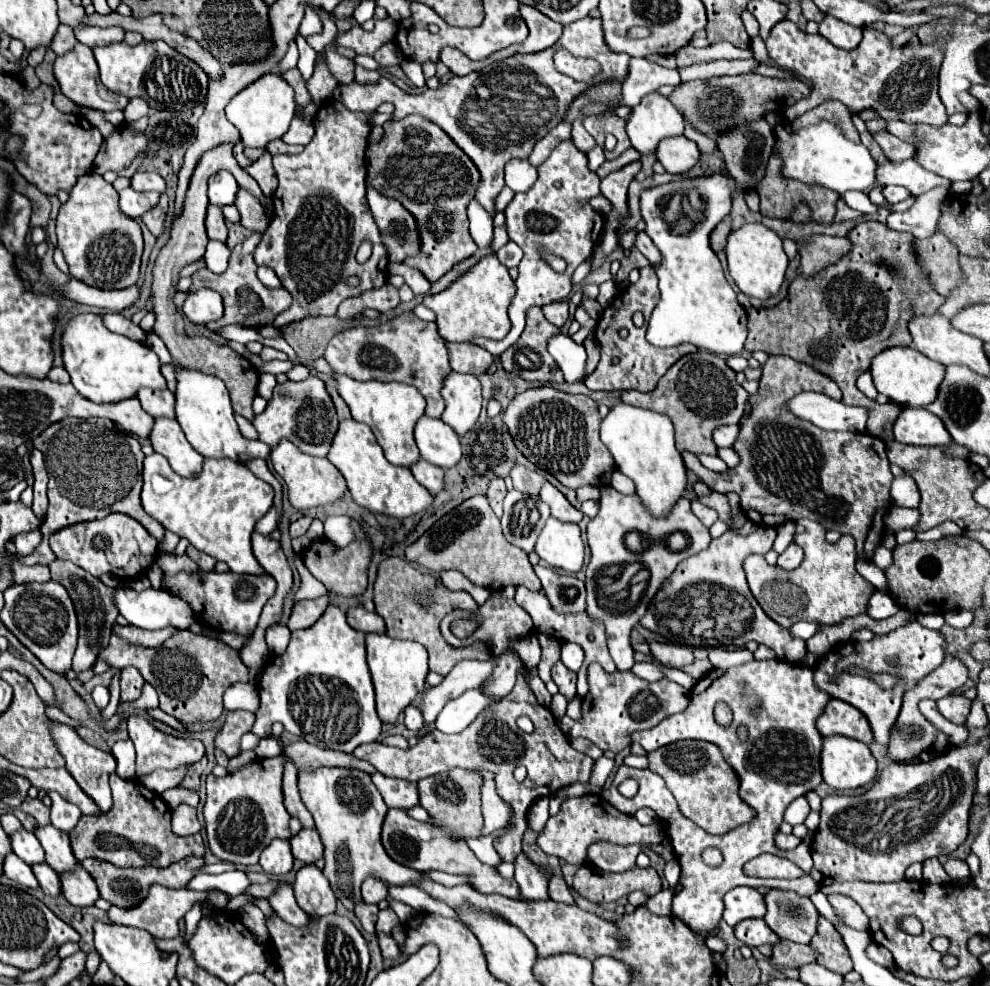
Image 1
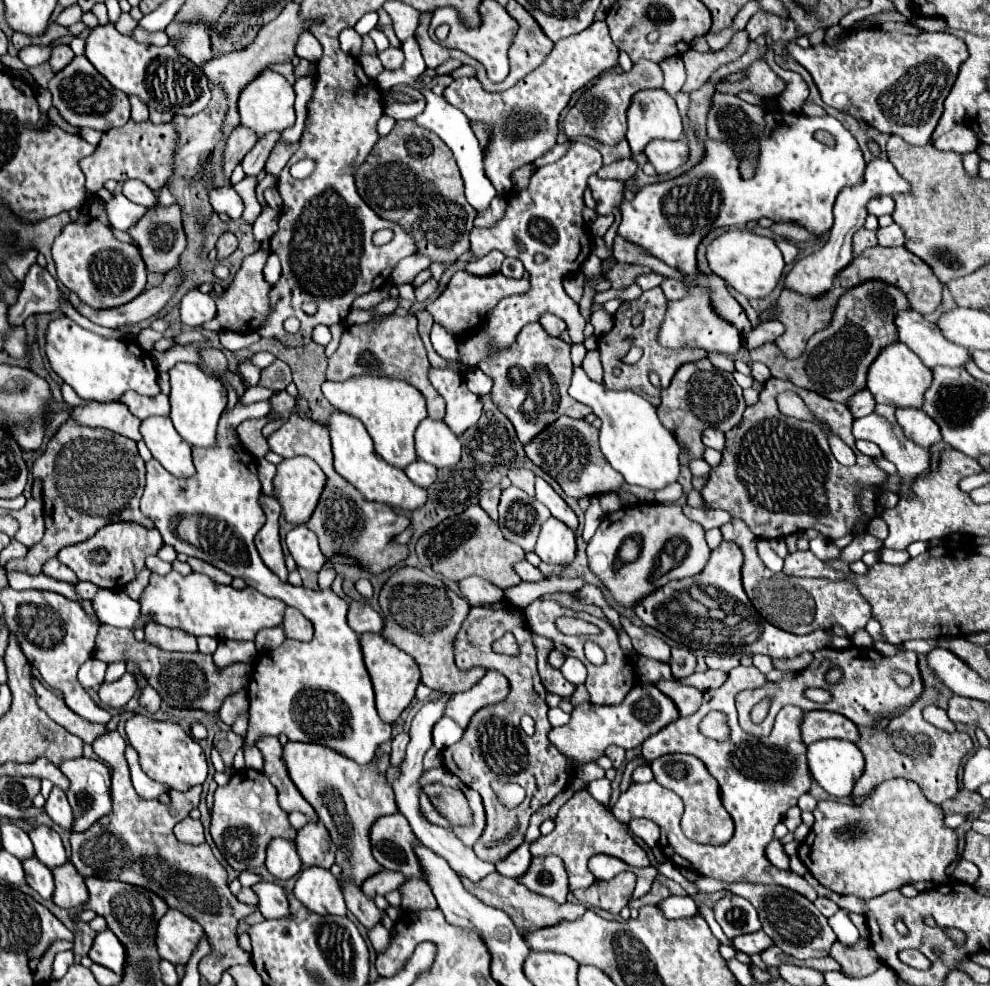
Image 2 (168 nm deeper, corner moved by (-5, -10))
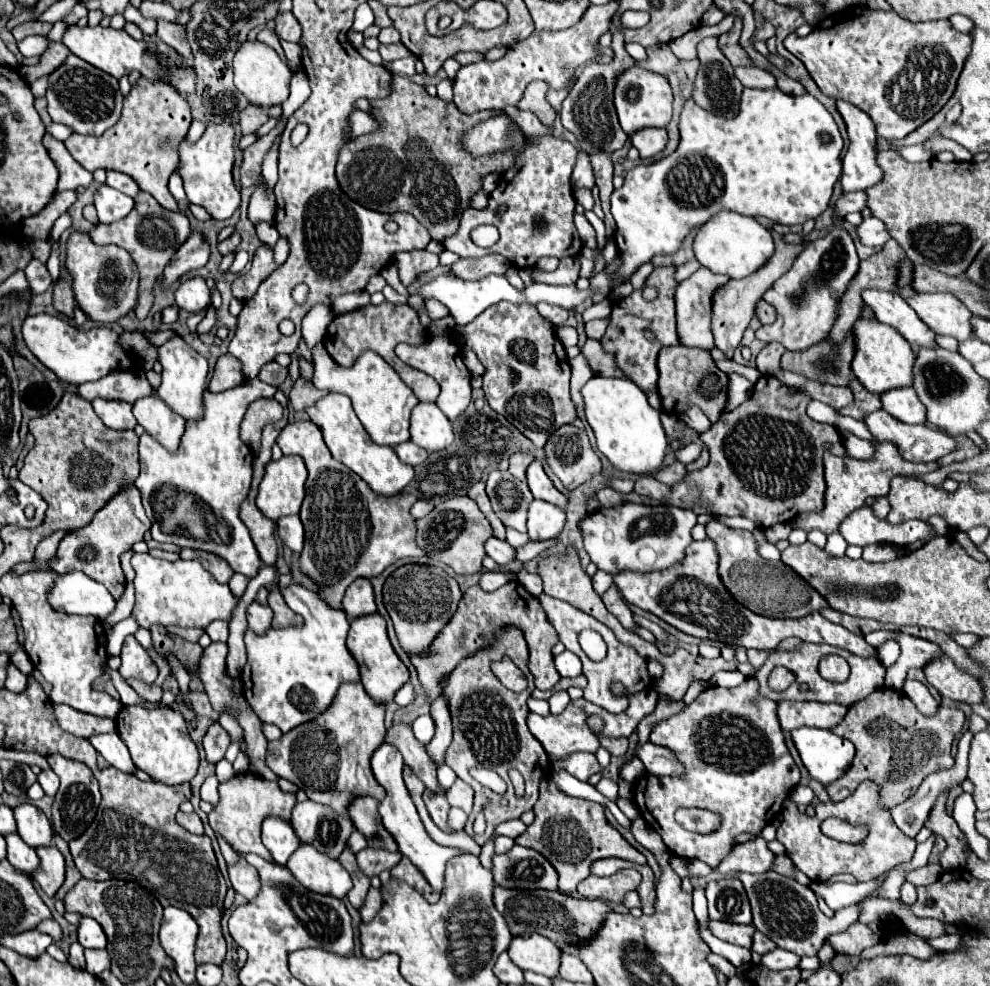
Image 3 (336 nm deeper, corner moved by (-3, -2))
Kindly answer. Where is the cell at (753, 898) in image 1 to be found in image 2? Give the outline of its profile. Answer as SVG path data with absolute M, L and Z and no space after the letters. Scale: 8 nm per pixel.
M724 895L714 905L714 915L728 939L760 929L756 909L752 907L752 903L748 903L748 899L738 895Z

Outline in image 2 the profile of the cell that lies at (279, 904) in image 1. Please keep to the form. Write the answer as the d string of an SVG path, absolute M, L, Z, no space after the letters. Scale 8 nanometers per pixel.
M260 881L252 885L252 891L258 895L258 909L266 919L280 919L290 915L284 889L278 883Z

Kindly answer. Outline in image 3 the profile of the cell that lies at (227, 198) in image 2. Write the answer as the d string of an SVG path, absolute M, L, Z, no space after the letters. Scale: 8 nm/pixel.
M228 123L208 125L208 129L204 131L204 135L196 145L188 145L186 139L180 143L180 175L184 179L186 197L190 203L202 205L214 219L228 219L240 207L240 191L232 181L232 165L234 165L232 147L234 147L234 127Z

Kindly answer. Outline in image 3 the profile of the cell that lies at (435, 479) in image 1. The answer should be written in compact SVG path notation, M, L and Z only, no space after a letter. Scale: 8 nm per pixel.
M406 441L400 447L396 447L396 455L400 457L402 463L406 463L410 467L416 467L428 459L428 453L424 449L420 449L418 445L414 445L412 441Z

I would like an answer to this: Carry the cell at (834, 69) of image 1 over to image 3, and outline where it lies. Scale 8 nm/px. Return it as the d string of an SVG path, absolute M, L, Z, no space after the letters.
M848 7L826 17L810 35L798 37L794 33L784 39L784 47L806 65L810 77L824 95L836 101L848 101L868 113L878 135L888 141L904 139L944 107L954 93L964 61L970 53L970 45L970 35L952 29L948 21L910 23L898 17L894 11L876 11L870 7Z

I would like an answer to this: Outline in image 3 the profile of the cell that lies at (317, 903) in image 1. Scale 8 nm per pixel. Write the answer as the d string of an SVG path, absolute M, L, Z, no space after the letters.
M306 843L298 847L286 867L308 891L320 895L332 895L336 899L342 899L352 887L352 875L340 865L340 861L320 855L314 847Z

